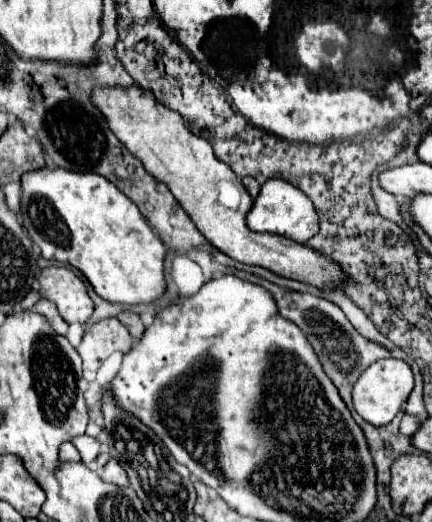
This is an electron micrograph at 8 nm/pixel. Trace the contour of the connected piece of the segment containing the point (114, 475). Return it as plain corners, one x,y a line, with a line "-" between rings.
110,459
108,465
104,467
102,471
102,479
108,481
108,483
116,483
118,487
128,487
128,477
126,477
126,471
120,467
120,463
116,459

